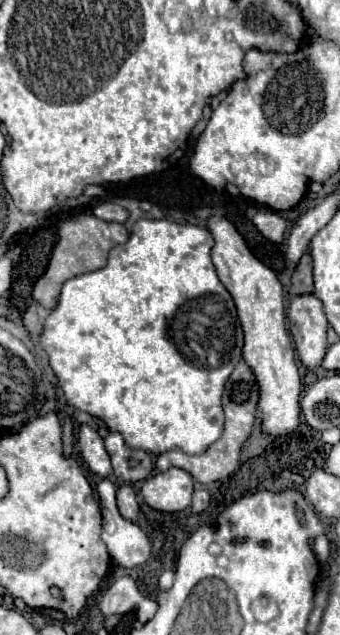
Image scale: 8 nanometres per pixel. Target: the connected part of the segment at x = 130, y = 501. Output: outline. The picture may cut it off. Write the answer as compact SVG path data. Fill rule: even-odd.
M130 486L118 488L116 500L118 500L118 510L120 510L120 514L122 514L126 520L136 520L140 508L138 508L138 500L136 500L134 490L132 490Z

